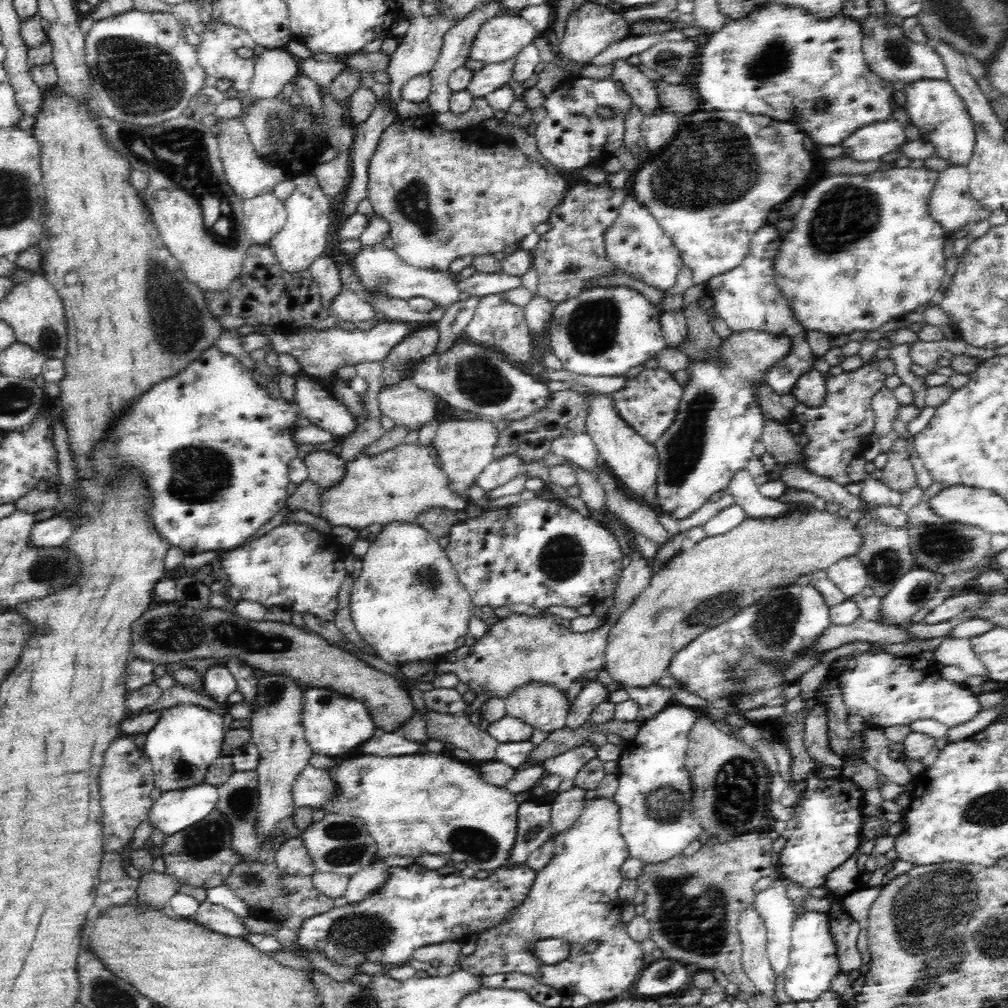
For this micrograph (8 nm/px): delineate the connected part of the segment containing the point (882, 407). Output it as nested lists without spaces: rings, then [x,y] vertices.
[[[883,387],[879,392],[876,392],[872,397],[871,407],[875,412],[873,433],[880,437],[893,436],[894,428],[892,424],[897,418],[898,408],[900,408],[893,390]]]

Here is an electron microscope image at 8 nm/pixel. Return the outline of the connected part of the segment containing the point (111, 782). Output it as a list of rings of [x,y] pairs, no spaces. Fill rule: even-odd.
[[[120,736],[106,749],[99,774],[100,804],[102,807],[102,826],[104,852],[121,853],[132,840],[138,824],[148,818],[153,800],[150,798],[155,787],[152,761],[145,756],[143,749],[136,745],[133,737]]]

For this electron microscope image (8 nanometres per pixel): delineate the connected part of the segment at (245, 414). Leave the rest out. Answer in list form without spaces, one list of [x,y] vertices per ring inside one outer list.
[[[216,345],[204,351],[200,357],[192,361],[182,372],[184,374],[176,374],[175,377],[167,378],[166,382],[160,382],[160,386],[152,386],[152,390],[148,394],[144,394],[144,398],[140,398],[140,402],[136,402],[136,406],[132,406],[132,410],[128,410],[128,418],[124,418],[124,422],[120,422],[120,426],[116,426],[116,444],[114,438],[106,438],[102,446],[94,448],[92,452],[92,465],[96,466],[100,474],[108,474],[116,470],[118,462],[144,462],[144,466],[148,466],[148,474],[150,482],[152,482],[151,490],[154,492],[154,501],[151,502],[151,522],[154,522],[155,529],[162,534],[164,538],[172,546],[182,548],[186,555],[196,554],[196,552],[218,552],[227,549],[234,549],[240,546],[245,540],[256,532],[263,524],[266,524],[281,508],[287,504],[288,492],[286,487],[290,484],[289,464],[298,454],[298,446],[296,442],[292,442],[292,424],[298,416],[298,403],[290,404],[282,398],[274,400],[266,394],[266,389],[262,388],[252,379],[252,372],[245,368],[238,358],[233,355],[221,352]]]

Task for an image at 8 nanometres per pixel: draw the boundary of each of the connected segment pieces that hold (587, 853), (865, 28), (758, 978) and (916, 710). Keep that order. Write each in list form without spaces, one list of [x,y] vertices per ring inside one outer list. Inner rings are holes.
[[[595,798],[587,801],[576,822],[555,838],[555,851],[552,860],[545,868],[537,872],[532,888],[516,910],[503,916],[501,921],[492,927],[477,932],[476,948],[471,955],[460,954],[456,963],[466,972],[475,975],[493,975],[509,972],[520,972],[536,978],[559,990],[564,996],[584,994],[590,1002],[614,1000],[622,992],[631,992],[633,984],[645,969],[644,951],[641,943],[636,942],[626,932],[626,924],[620,919],[622,900],[618,890],[622,884],[620,874],[623,862],[629,858],[628,847],[619,831],[620,808],[612,798]],[[557,939],[569,944],[568,958],[558,963],[544,963],[534,953],[538,942]],[[590,942],[598,942],[593,952],[586,952],[584,946]]]
[[[872,11],[859,23],[863,32],[864,60],[876,76],[893,84],[910,83],[920,79],[944,80],[947,78],[947,70],[942,57],[929,44],[908,40],[901,25],[890,25],[886,23],[886,19],[878,17]]]
[[[753,904],[742,912],[738,929],[743,946],[742,966],[745,973],[761,996],[774,999],[776,976],[767,955],[766,923]]]
[[[886,652],[854,655],[839,679],[843,701],[849,714],[863,716],[872,730],[910,725],[916,720],[936,720],[949,728],[954,728],[972,720],[982,710],[977,694],[963,684],[945,680],[933,667],[925,671],[912,670],[911,660],[916,657],[896,658]]]

